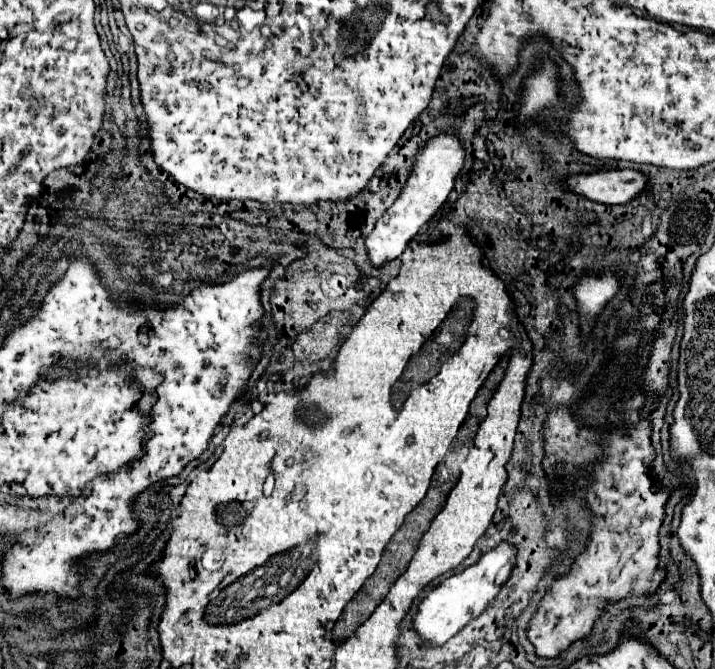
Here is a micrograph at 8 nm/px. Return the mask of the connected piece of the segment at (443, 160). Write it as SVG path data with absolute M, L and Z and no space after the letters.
M439 134L425 142L425 146L413 158L411 176L407 178L399 198L385 212L385 216L377 220L371 236L365 240L369 260L373 266L381 266L383 262L403 254L407 242L419 232L419 228L425 222L433 218L439 206L447 200L463 164L465 164L465 148L463 148L463 140L457 134Z

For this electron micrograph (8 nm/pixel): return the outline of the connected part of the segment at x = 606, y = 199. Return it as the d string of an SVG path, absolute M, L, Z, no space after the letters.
M607 170L567 180L569 188L603 204L627 204L643 194L649 186L649 176L639 170Z

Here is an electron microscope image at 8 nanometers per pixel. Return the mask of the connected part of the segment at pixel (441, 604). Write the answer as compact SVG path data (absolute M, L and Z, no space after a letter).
M499 542L491 552L481 556L481 560L477 564L465 568L463 572L453 574L451 578L441 582L435 590L431 590L423 598L423 602L419 604L419 612L417 612L415 622L413 622L413 628L419 632L423 642L433 644L433 646L441 646L449 638L453 638L459 630L463 630L471 620L481 616L485 612L485 608L497 598L497 594L501 590L501 586L495 582L499 570L505 564L513 566L515 558L517 558L515 544Z

